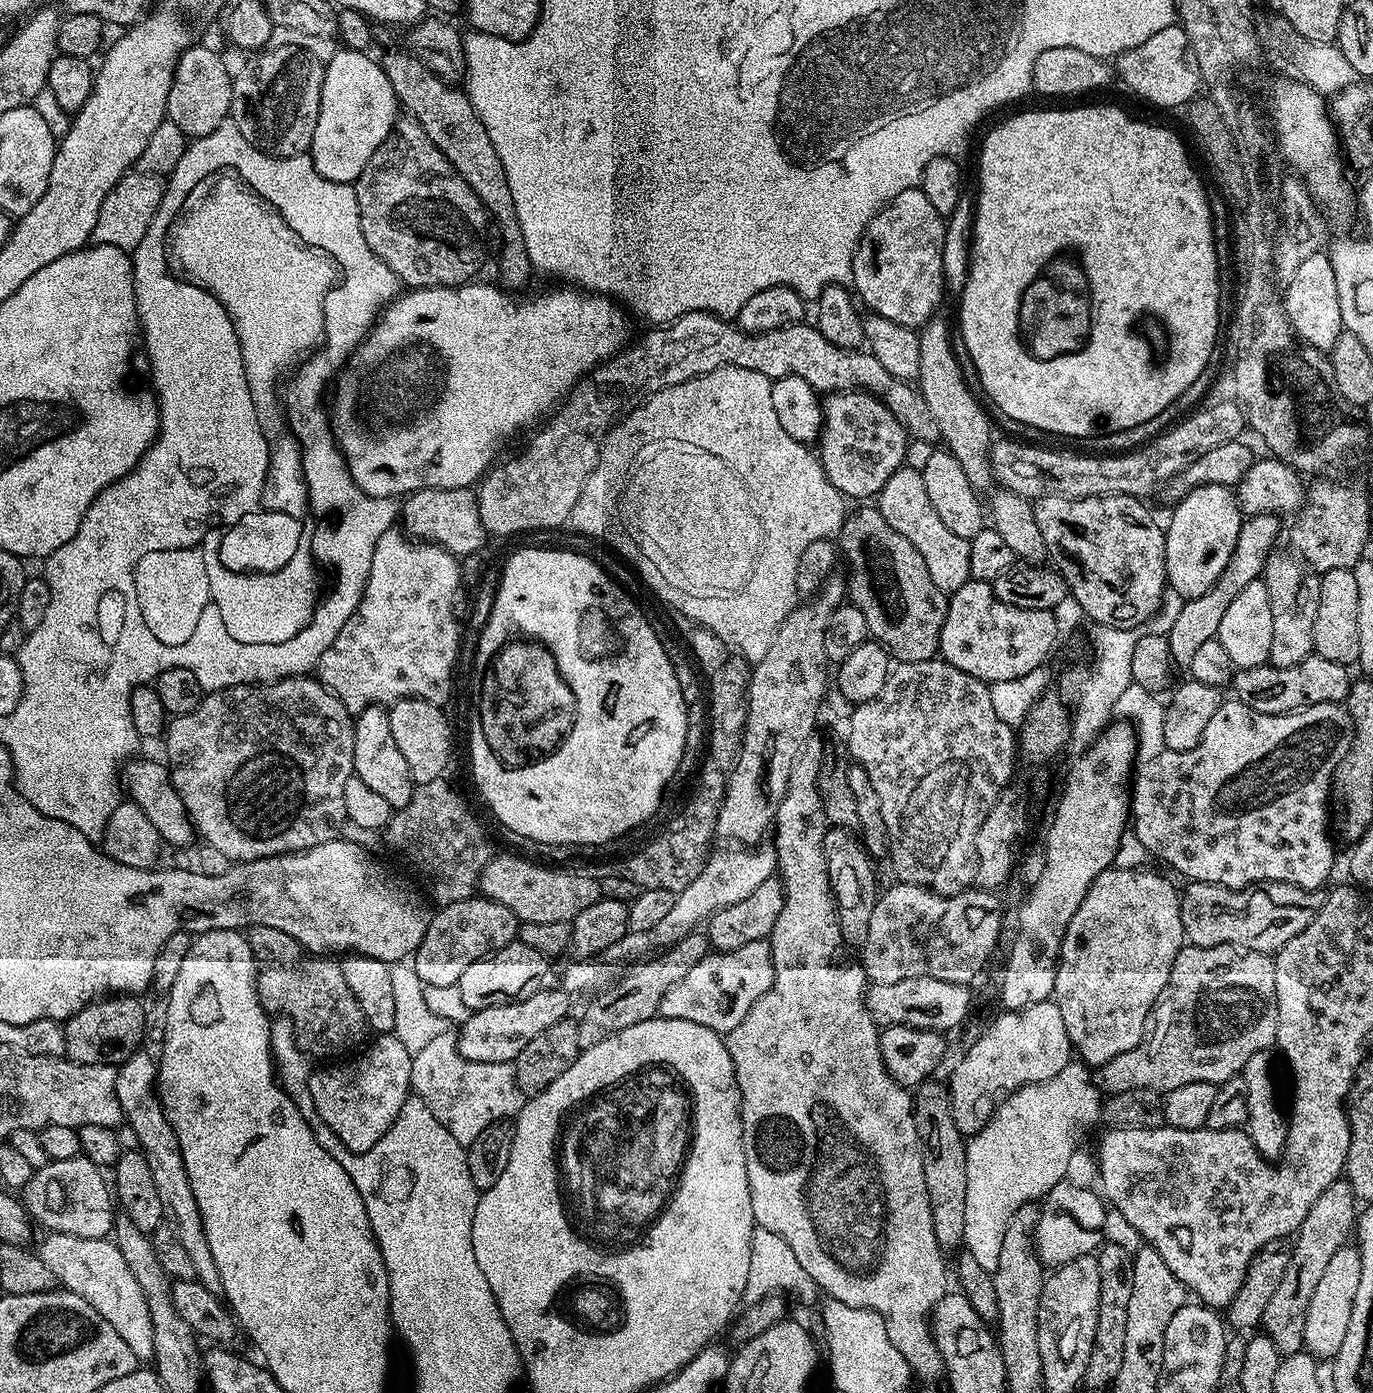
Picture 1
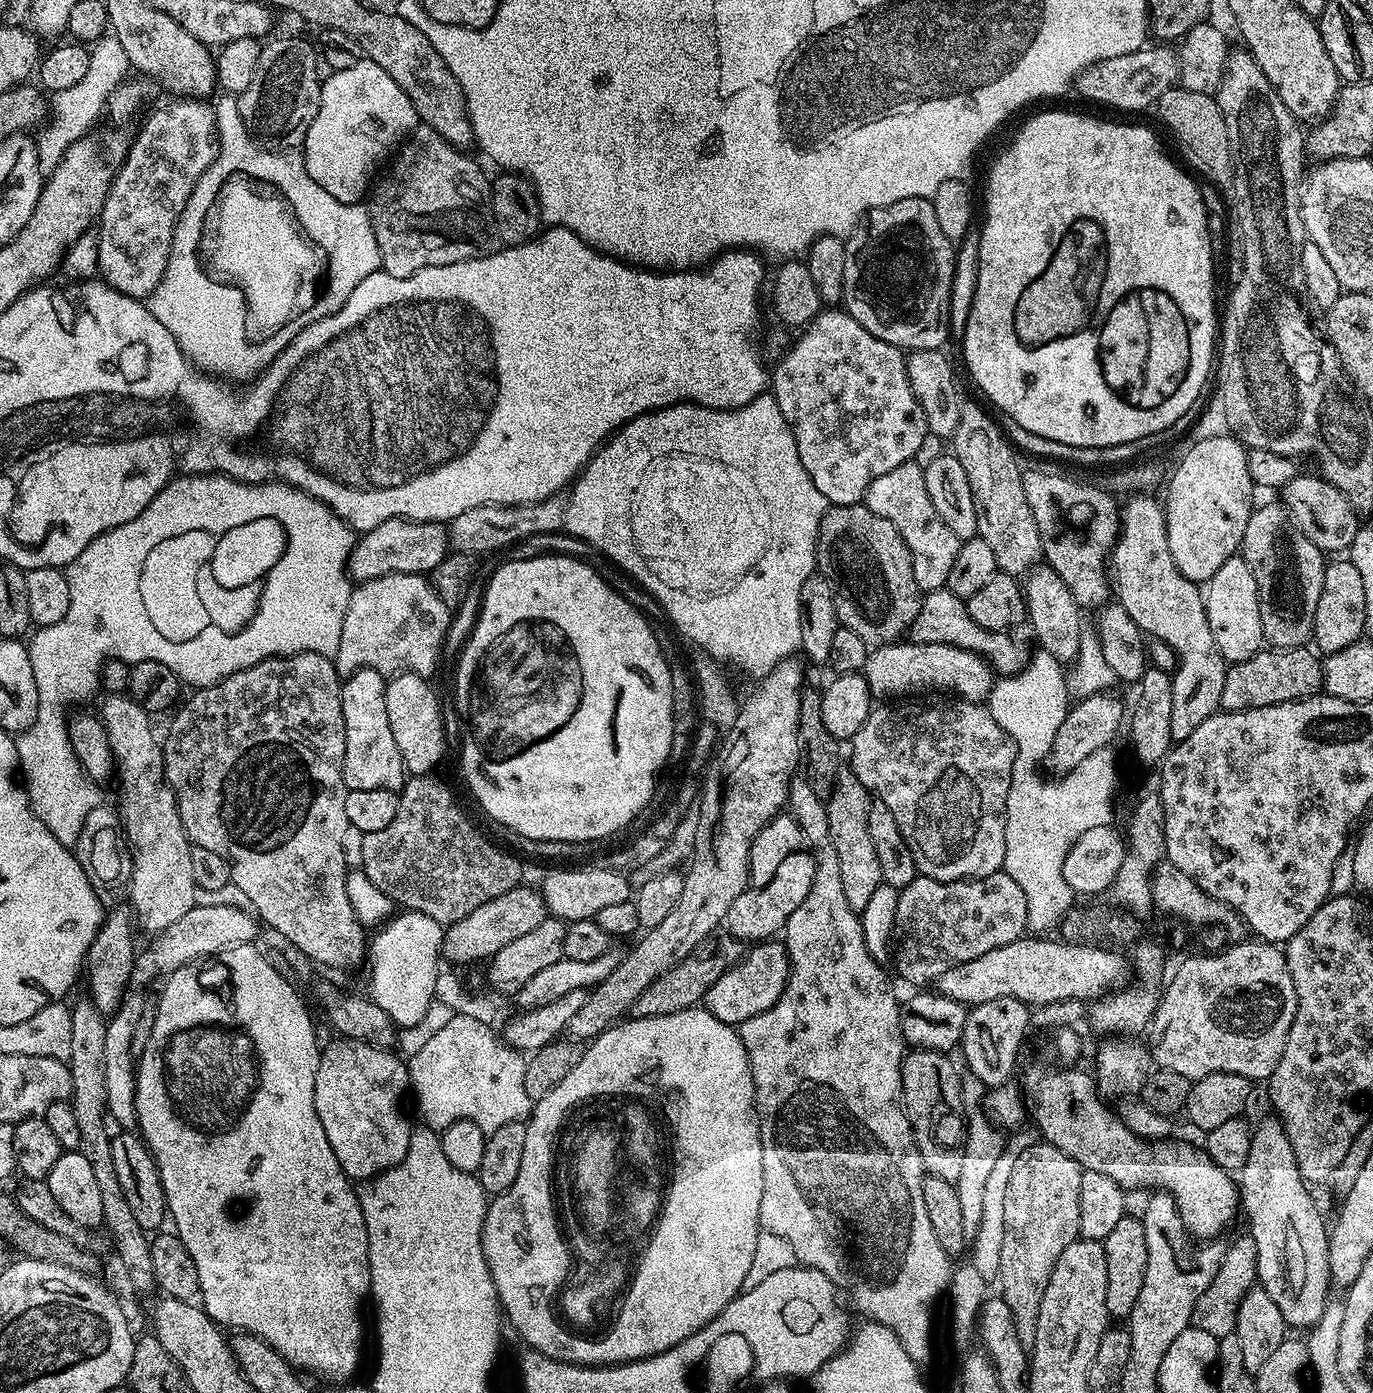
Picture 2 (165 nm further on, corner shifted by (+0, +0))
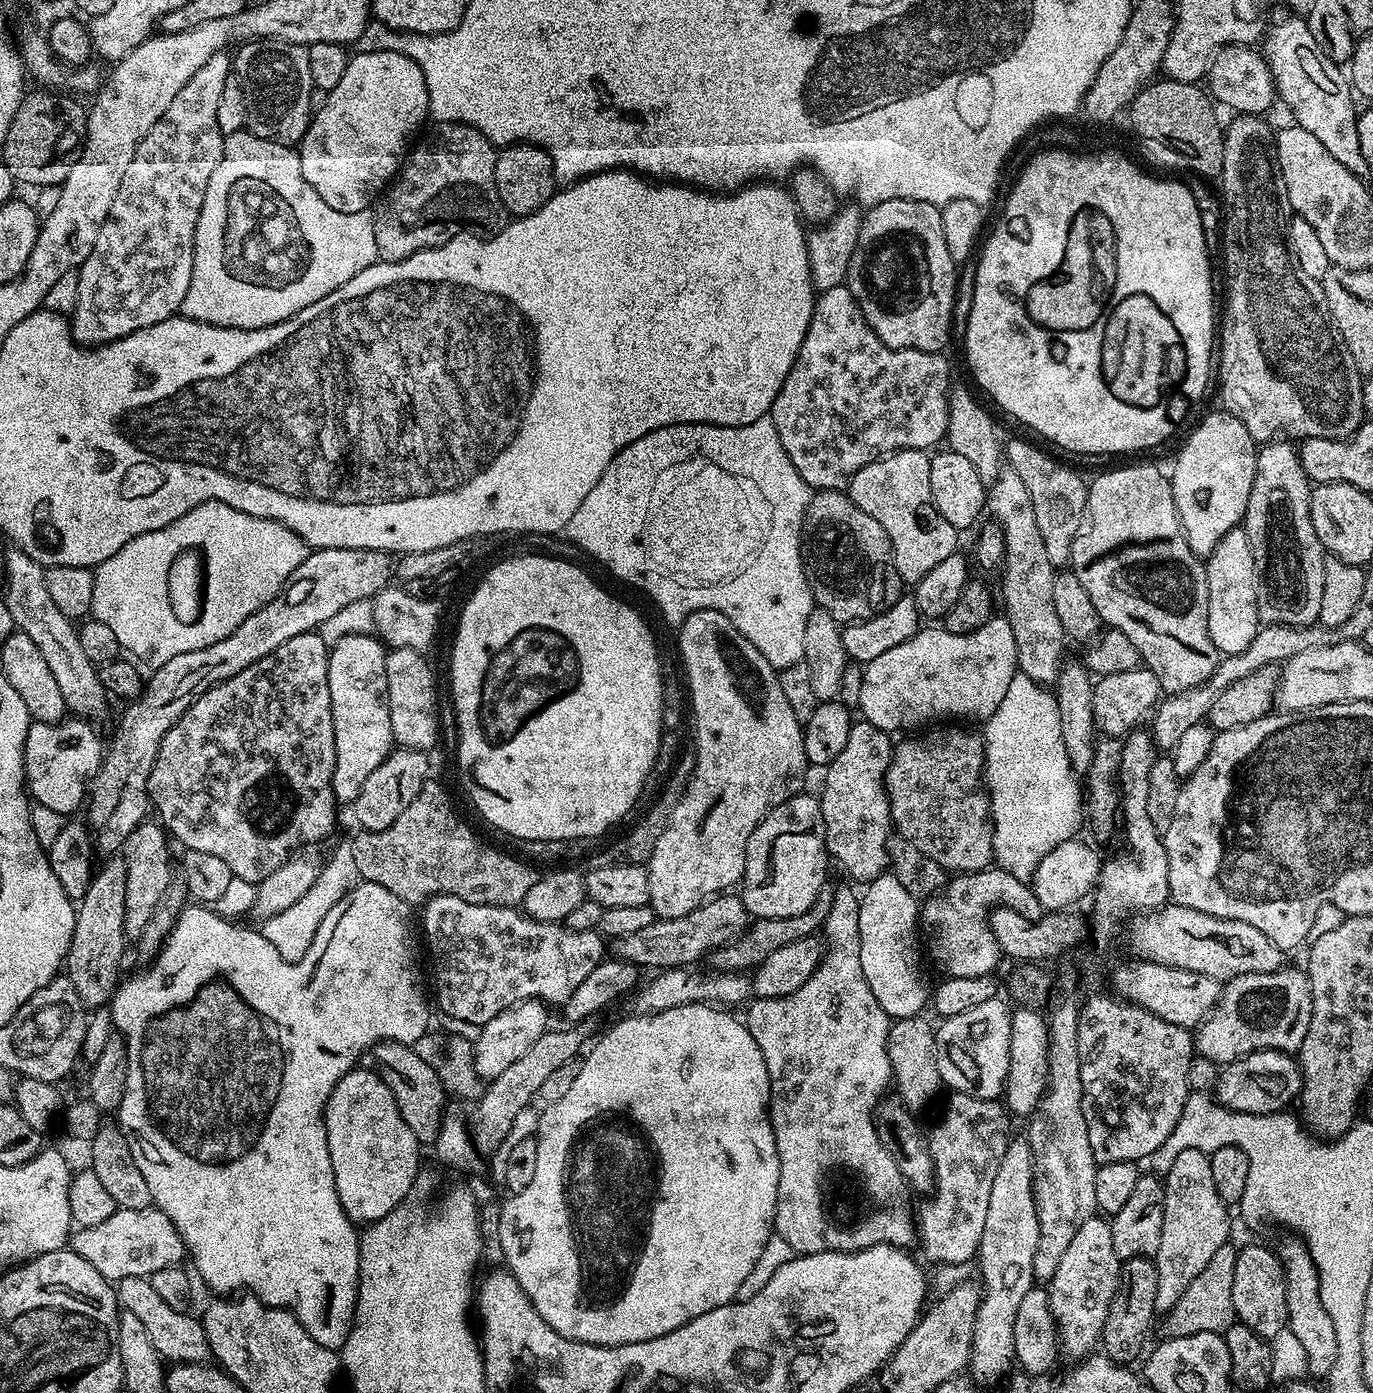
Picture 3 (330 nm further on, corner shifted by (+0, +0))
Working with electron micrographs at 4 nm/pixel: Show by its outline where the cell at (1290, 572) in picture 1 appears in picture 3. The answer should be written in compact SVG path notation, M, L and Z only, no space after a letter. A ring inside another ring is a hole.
M1268 442L1256 453L1256 477L1250 490L1250 502L1242 521L1244 533L1250 538L1250 550L1254 554L1256 593L1261 625L1285 624L1306 628L1315 625L1322 610L1322 570L1325 550L1318 534L1314 534L1314 522L1310 522L1308 499L1312 488L1308 475L1300 465L1300 454L1288 442Z

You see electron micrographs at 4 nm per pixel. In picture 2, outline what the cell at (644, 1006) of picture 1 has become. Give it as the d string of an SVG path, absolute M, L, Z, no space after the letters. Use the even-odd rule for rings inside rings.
M713 934L695 948L678 966L674 966L662 978L658 978L649 988L642 990L638 1002L634 1002L631 1010L633 1017L661 1016L674 1014L687 1008L697 1007L703 1001L706 990L736 965L746 951L745 945L736 937L727 934Z

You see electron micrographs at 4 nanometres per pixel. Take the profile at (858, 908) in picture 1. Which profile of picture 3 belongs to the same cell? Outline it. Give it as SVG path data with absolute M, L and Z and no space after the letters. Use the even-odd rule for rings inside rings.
M860 718L853 723L850 730L850 738L846 738L846 746L824 769L824 785L818 791L822 818L826 826L826 846L828 855L844 867L844 872L852 880L857 880L860 886L868 885L871 880L885 875L889 871L888 863L888 839L894 835L892 811L888 801L888 792L884 789L884 779L888 773L888 767L892 761L892 749L894 740L889 733L884 732L878 726L874 726L869 720Z

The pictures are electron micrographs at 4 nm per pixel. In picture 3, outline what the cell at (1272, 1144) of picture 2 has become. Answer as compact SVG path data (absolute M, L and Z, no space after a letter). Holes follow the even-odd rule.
M1303 1242L1284 1244L1278 1248L1280 1263L1284 1265L1284 1281L1286 1282L1286 1310L1288 1311L1288 1327L1298 1337L1298 1342L1306 1350L1308 1359L1308 1376L1327 1377L1330 1366L1338 1352L1338 1338L1334 1335L1334 1322L1330 1322L1330 1314L1326 1306L1322 1306L1320 1297L1320 1271L1316 1268L1314 1258L1308 1253Z

